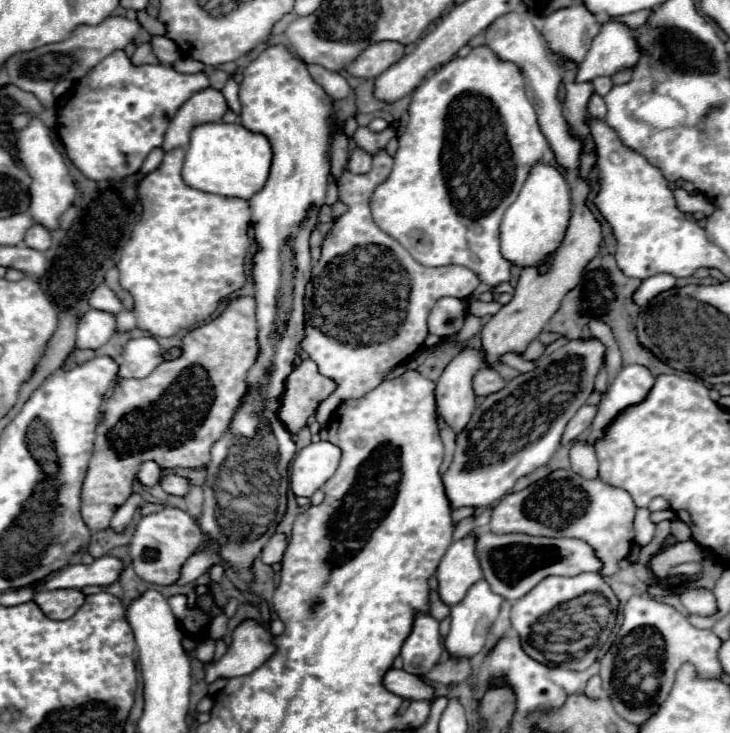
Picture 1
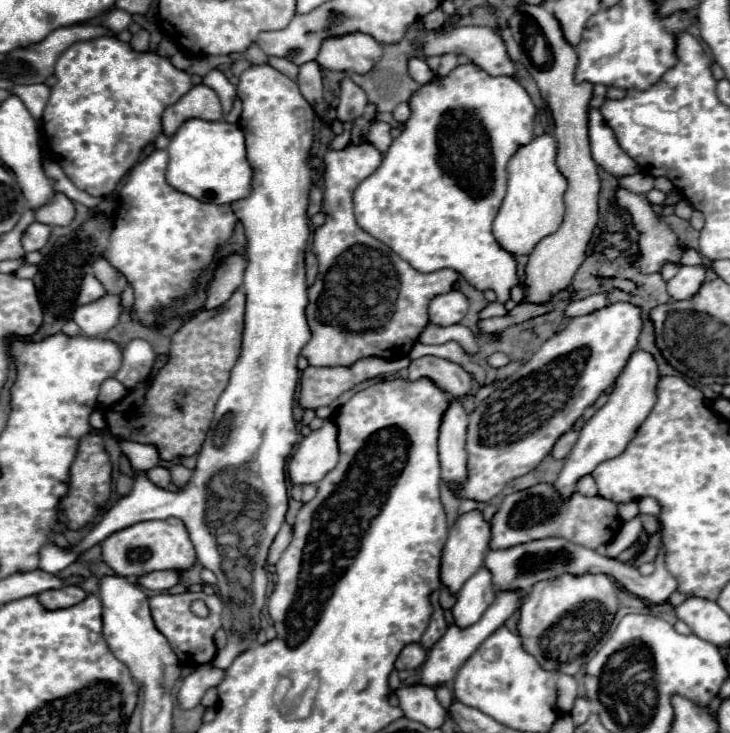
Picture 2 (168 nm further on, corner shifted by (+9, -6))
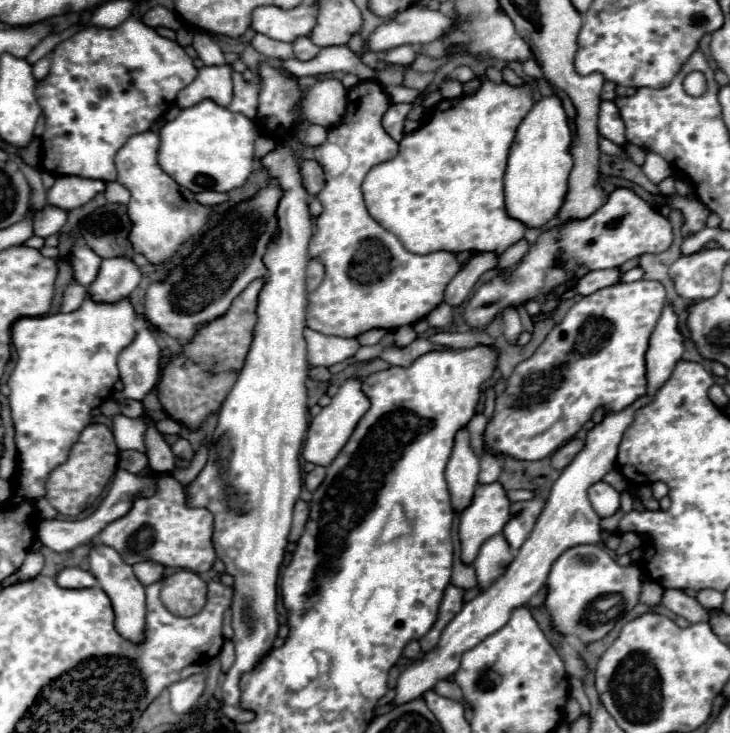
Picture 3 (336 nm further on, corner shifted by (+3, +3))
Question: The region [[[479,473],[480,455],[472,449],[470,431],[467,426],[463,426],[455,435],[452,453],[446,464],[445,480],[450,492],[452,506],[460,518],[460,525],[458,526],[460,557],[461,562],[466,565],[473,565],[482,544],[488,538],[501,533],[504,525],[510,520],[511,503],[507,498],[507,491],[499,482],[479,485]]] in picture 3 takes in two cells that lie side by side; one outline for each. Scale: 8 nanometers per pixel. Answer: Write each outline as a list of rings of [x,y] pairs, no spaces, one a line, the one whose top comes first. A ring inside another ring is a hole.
[[[467,426],[458,430],[454,438],[452,453],[445,469],[445,480],[456,513],[463,512],[472,500],[480,473],[480,455],[471,446],[471,435]]]
[[[499,482],[494,484],[477,486],[470,505],[458,513],[459,523],[458,536],[460,545],[461,562],[466,565],[473,565],[474,559],[478,557],[478,553],[482,544],[492,538],[492,536],[501,533],[504,525],[510,520],[511,503],[507,498],[507,491],[504,490]]]

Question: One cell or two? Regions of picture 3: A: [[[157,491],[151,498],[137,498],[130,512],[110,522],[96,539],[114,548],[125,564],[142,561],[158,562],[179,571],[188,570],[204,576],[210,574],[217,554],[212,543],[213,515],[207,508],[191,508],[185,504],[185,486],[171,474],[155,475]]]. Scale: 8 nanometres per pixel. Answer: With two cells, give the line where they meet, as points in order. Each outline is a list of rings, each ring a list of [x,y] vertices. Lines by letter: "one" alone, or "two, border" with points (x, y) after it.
A: one

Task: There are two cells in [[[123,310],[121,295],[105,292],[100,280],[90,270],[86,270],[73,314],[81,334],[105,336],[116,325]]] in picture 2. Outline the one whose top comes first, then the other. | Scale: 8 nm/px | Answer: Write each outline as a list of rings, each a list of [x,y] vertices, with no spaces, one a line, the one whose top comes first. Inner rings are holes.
[[[86,270],[81,281],[81,289],[77,295],[77,306],[100,299],[104,294],[105,289],[100,280],[96,279],[96,276],[90,270]]]
[[[105,292],[100,299],[75,307],[73,319],[81,334],[86,336],[105,336],[111,331],[123,314],[121,295]]]

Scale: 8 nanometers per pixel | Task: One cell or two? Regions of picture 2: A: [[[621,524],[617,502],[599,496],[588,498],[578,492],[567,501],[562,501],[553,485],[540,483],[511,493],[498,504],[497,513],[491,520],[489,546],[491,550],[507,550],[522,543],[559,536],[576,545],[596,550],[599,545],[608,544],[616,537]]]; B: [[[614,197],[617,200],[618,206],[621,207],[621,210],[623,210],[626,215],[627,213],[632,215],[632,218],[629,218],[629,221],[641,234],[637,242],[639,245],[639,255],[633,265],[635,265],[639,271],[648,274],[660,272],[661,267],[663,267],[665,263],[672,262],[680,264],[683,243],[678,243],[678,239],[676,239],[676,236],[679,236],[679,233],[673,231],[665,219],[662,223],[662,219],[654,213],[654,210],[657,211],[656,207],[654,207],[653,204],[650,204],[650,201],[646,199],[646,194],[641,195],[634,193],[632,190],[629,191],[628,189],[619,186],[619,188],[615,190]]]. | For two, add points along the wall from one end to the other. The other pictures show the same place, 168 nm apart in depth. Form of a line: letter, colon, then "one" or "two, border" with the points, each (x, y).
A: one
B: one

